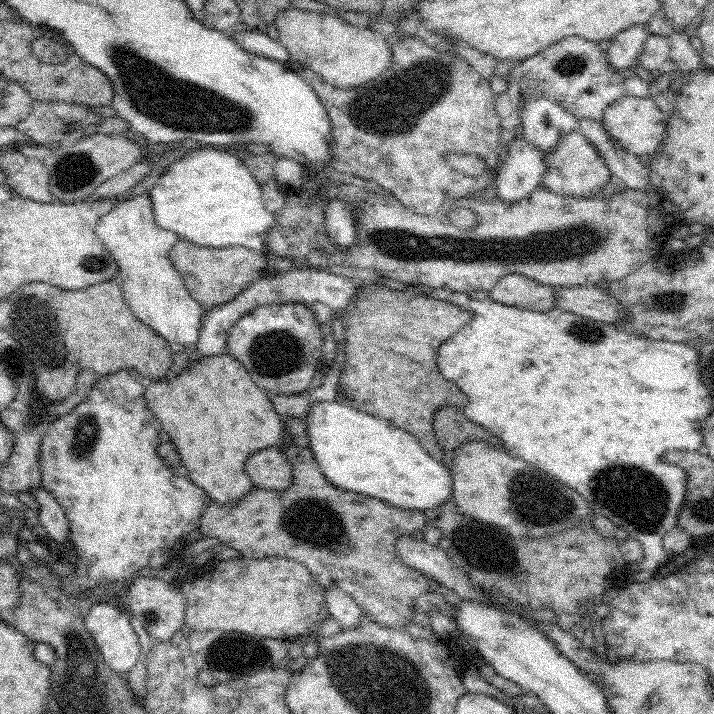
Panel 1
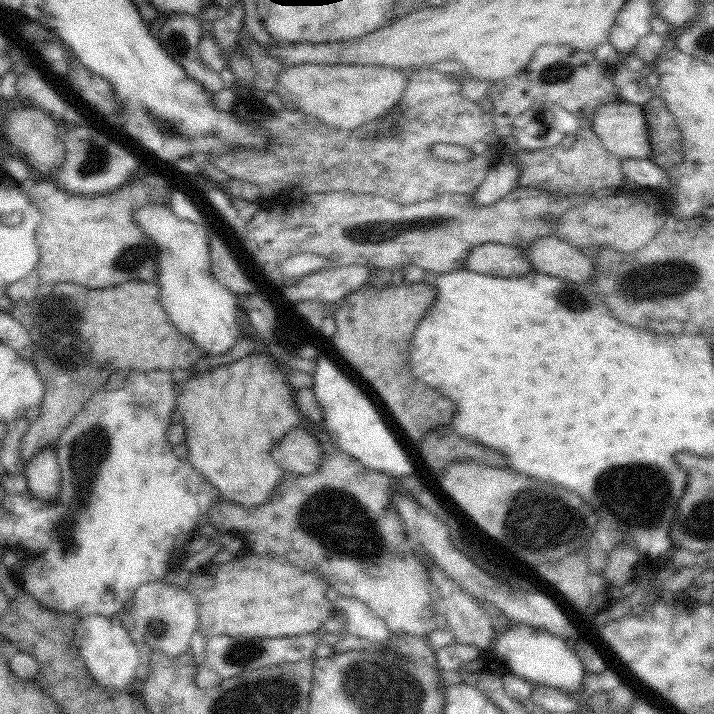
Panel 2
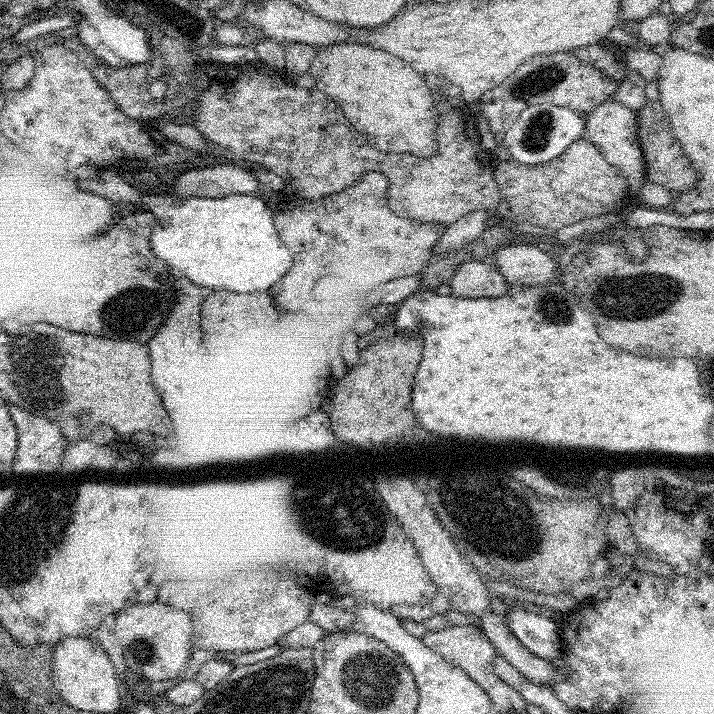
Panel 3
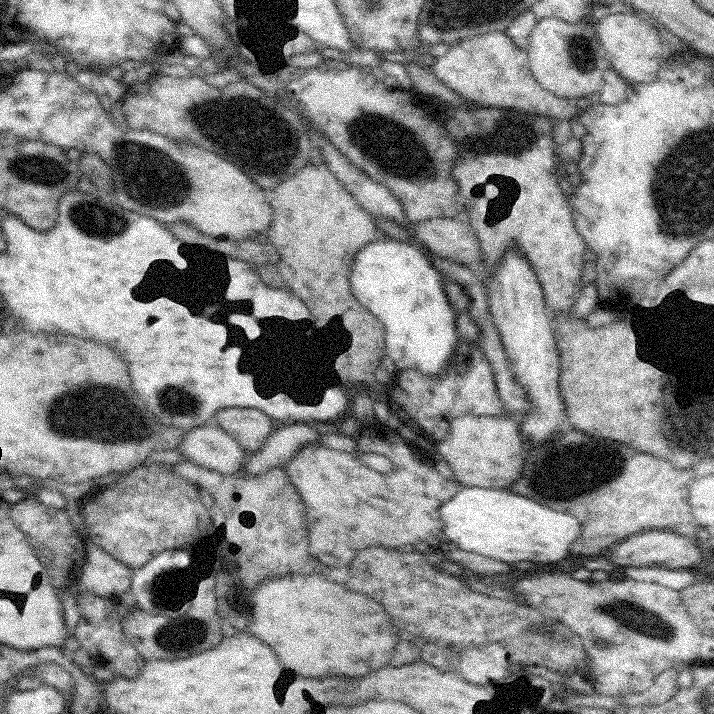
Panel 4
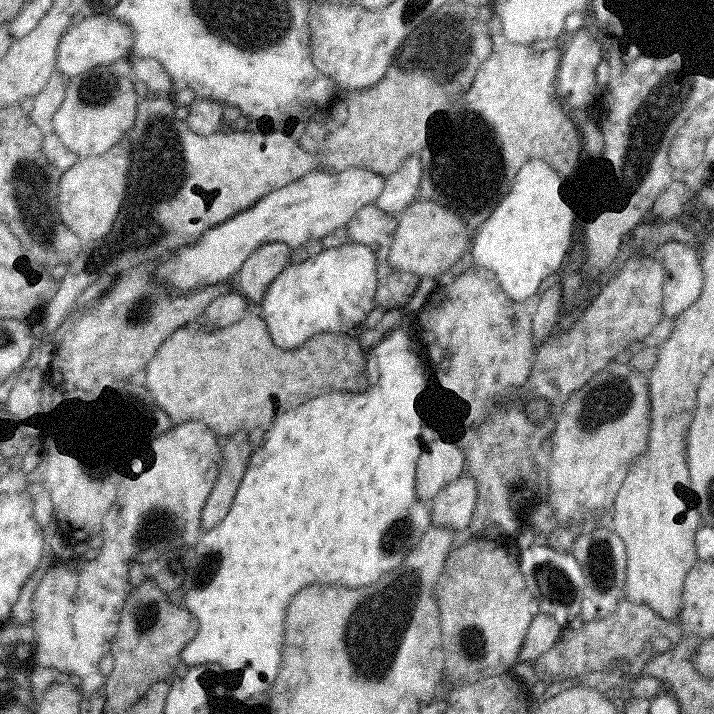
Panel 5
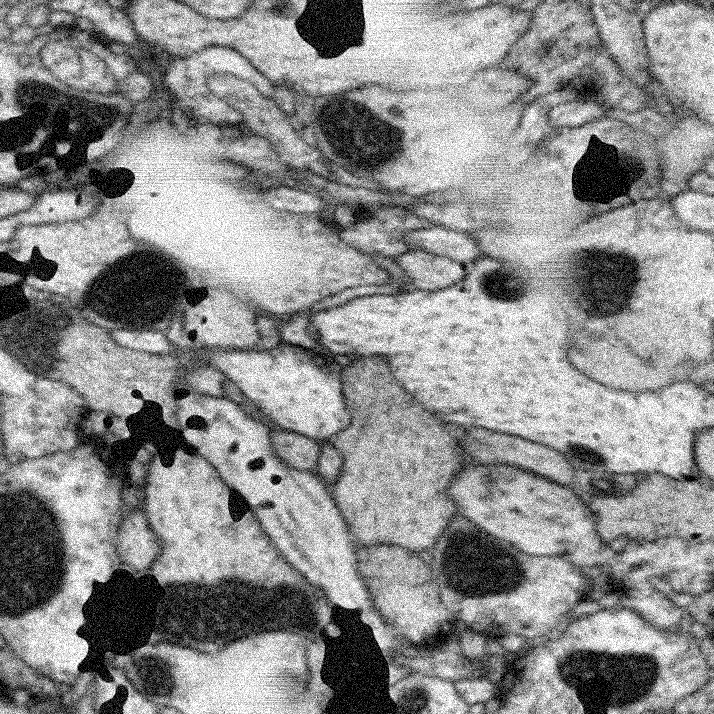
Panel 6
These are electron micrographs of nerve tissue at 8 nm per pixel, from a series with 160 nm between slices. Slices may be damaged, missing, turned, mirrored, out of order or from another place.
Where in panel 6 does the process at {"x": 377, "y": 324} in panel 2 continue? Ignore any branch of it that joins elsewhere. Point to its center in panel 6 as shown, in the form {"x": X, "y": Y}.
{"x": 396, "y": 457}

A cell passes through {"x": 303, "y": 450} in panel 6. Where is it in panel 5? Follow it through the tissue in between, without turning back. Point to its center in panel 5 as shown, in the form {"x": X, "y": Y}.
{"x": 267, "y": 262}

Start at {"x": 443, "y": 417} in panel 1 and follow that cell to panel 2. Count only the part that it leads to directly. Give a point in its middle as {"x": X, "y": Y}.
{"x": 439, "y": 449}

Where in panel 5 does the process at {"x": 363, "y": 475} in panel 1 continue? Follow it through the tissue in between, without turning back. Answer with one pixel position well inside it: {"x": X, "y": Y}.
{"x": 333, "y": 292}

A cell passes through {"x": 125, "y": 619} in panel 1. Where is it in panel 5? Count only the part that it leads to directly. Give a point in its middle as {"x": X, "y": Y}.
{"x": 99, "y": 40}

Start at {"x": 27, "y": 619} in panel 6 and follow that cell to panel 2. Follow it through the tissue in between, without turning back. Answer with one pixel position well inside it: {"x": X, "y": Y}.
{"x": 126, "y": 513}

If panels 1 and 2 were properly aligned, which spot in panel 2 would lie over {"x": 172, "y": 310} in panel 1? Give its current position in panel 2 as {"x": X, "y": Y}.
{"x": 201, "y": 293}

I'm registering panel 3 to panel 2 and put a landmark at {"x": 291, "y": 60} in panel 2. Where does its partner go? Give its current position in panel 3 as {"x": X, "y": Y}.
{"x": 315, "y": 30}

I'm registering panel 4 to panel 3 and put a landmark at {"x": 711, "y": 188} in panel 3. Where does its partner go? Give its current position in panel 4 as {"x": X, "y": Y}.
{"x": 9, "y": 515}

